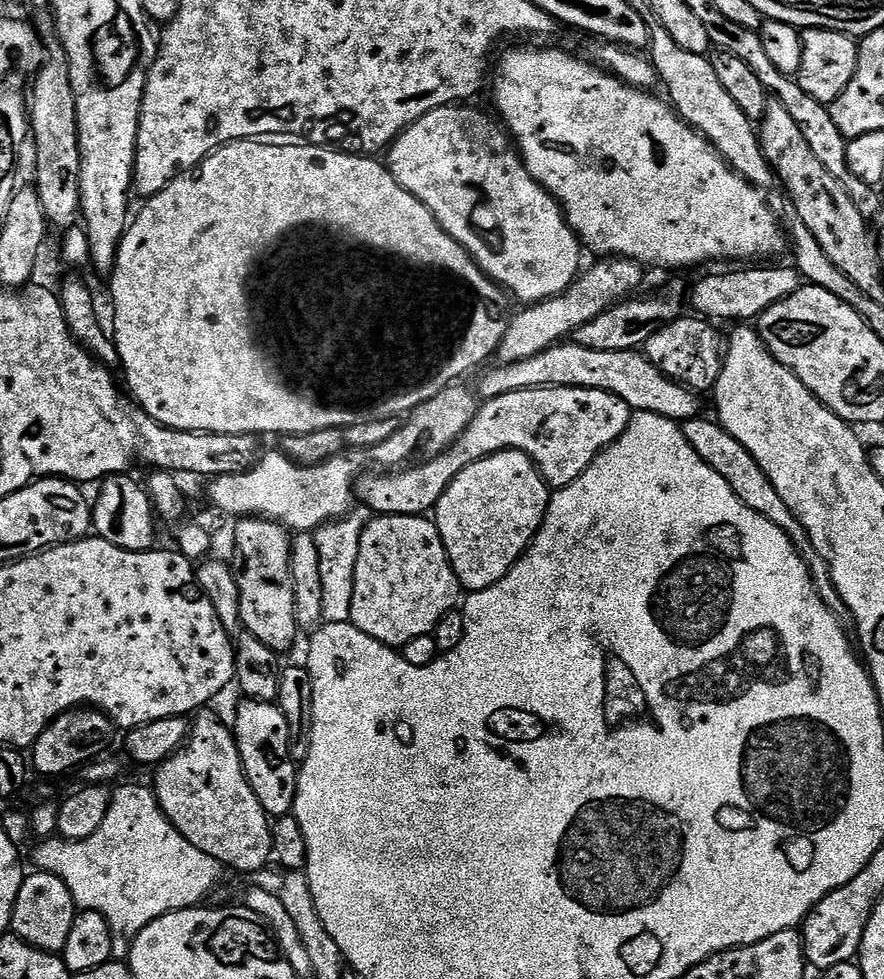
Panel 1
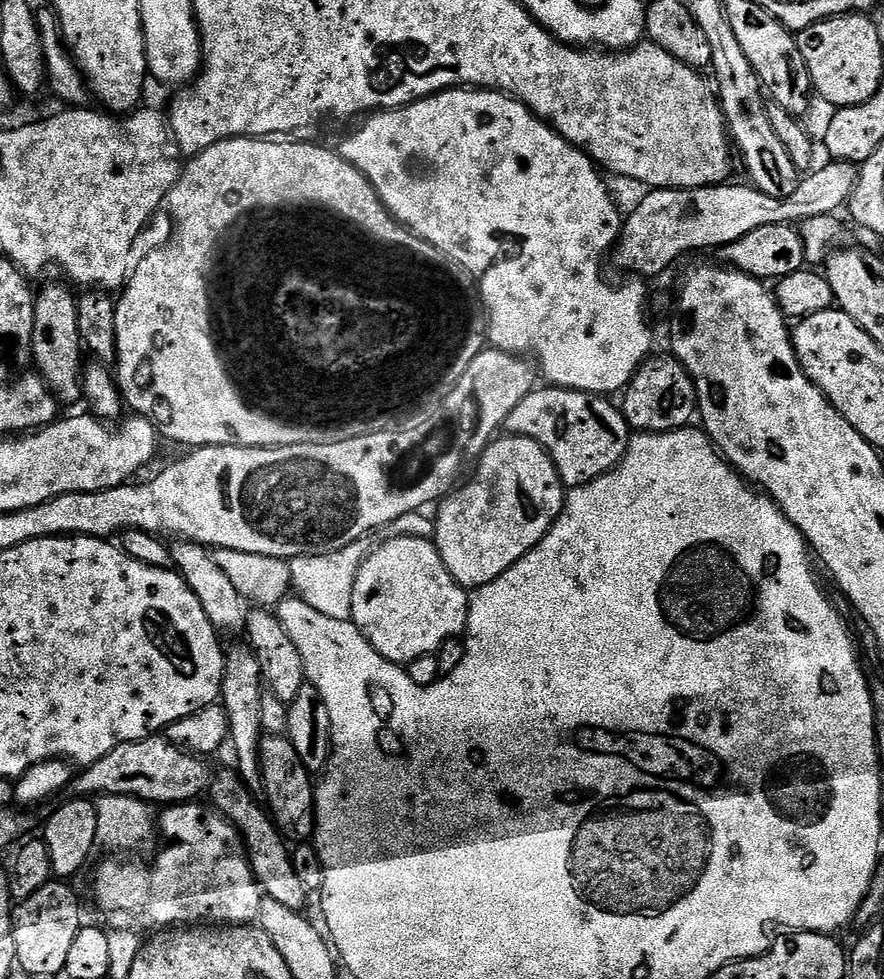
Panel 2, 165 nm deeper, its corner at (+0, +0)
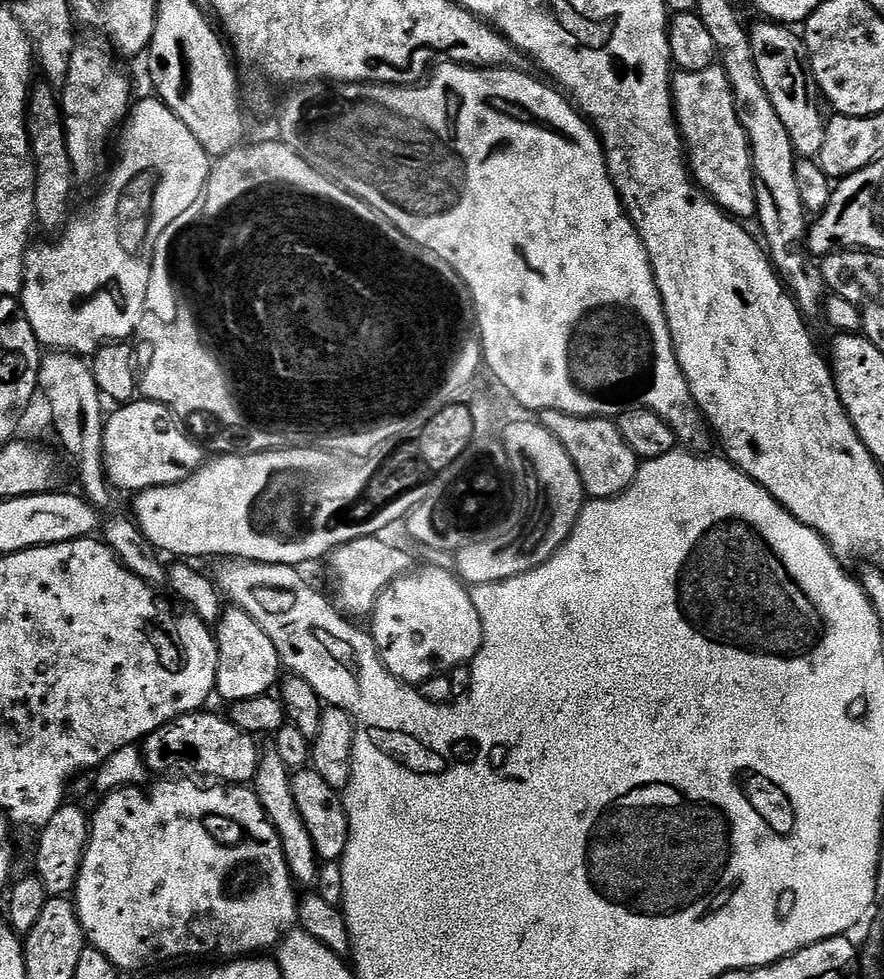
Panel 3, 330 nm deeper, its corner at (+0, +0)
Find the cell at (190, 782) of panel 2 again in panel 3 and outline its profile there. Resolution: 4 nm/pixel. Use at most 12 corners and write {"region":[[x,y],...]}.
{"region":[[216,712],[144,737],[152,774],[255,781],[257,737]]}

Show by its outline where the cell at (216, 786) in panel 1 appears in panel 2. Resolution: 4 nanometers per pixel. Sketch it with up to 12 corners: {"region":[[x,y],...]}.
{"region":[[235,771],[211,803],[243,836],[261,893],[304,912],[289,845]]}

